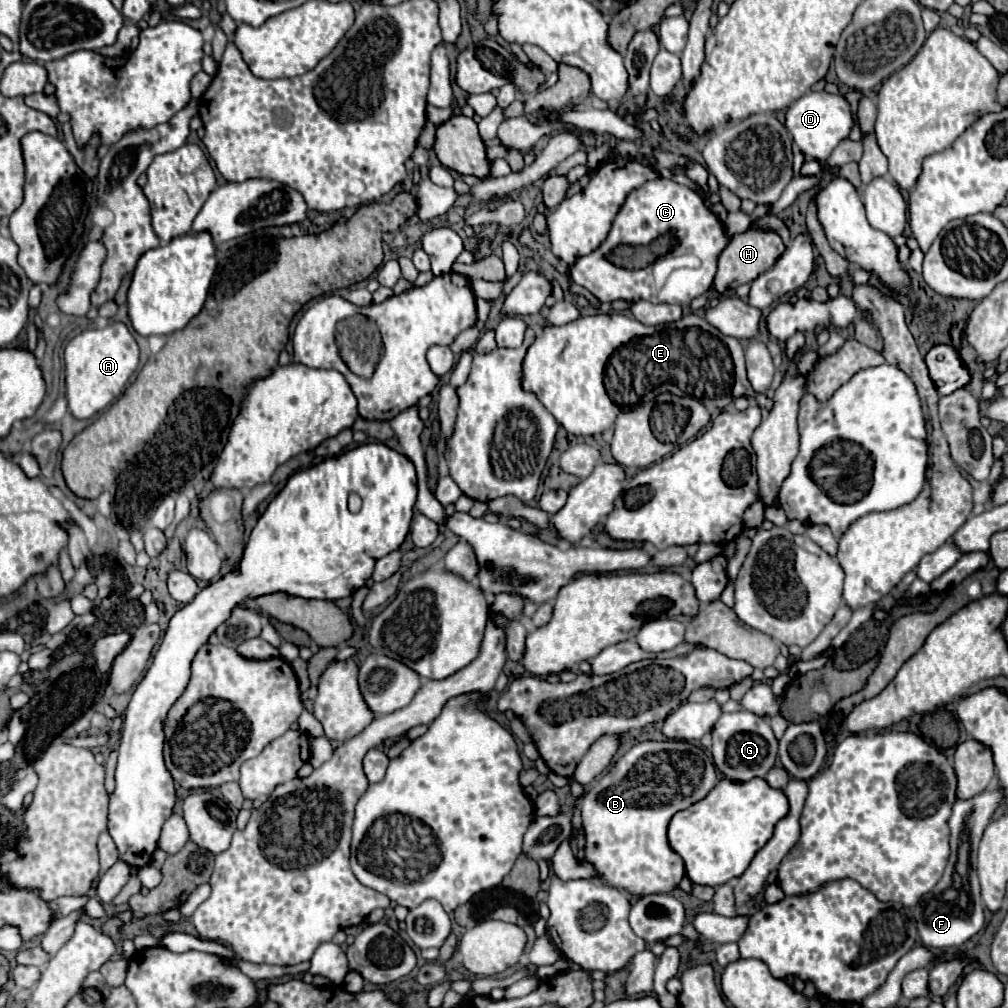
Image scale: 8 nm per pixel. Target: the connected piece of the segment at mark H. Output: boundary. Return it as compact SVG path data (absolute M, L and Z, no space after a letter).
M748 227L744 233L732 235L726 249L718 259L718 275L714 279L714 287L718 293L724 293L730 287L738 287L742 283L752 283L760 273L768 271L774 261L784 253L784 243L776 231L764 231L756 227Z

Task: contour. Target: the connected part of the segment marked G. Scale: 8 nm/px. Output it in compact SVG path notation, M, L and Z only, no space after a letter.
M750 711L722 713L712 729L712 759L718 771L732 781L750 781L754 777L766 777L778 755L778 739L772 727L762 717Z

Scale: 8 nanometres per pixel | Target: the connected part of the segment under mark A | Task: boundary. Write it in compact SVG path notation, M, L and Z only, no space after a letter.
M120 321L110 323L104 329L86 329L76 335L64 351L66 365L66 397L68 409L76 419L90 419L94 413L108 407L118 395L122 395L126 381L138 367L138 345L128 327Z

